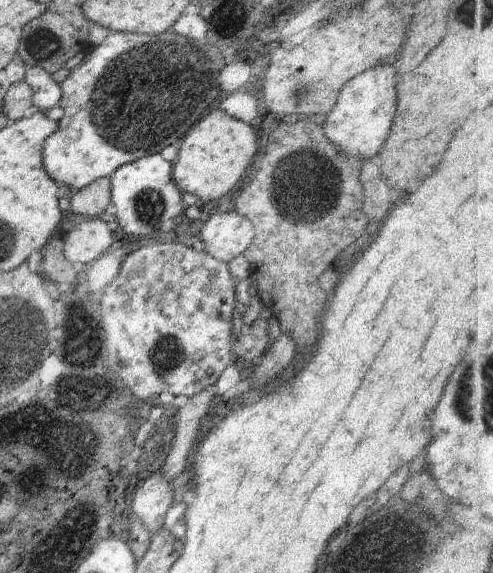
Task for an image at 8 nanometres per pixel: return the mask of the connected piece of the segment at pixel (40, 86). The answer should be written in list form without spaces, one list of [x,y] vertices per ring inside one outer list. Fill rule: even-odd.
[[[28,66],[23,80],[31,88],[33,107],[39,111],[56,107],[63,97],[60,84],[39,66]]]

